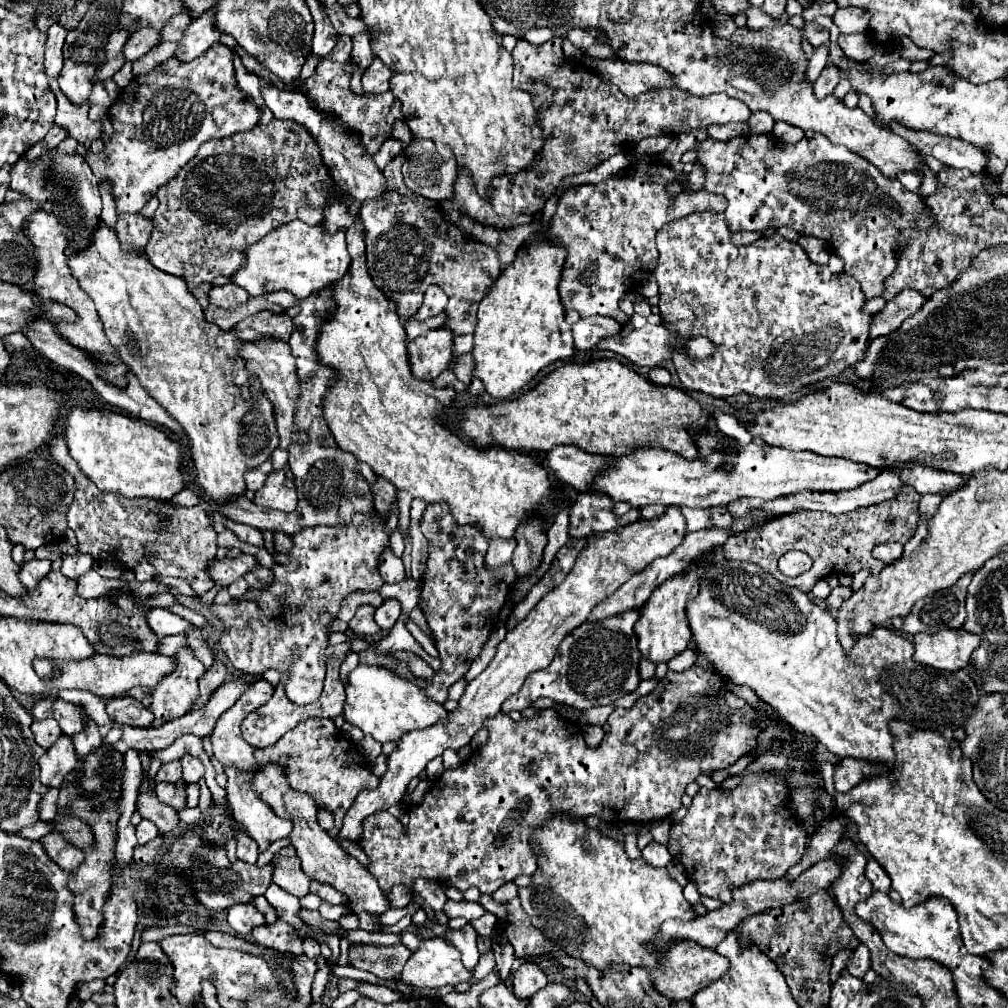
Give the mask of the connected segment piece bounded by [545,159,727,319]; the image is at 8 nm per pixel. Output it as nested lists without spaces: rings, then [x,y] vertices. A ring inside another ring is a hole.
[[[639,159],[625,173],[601,183],[571,185],[563,193],[557,213],[545,223],[551,225],[547,237],[563,243],[569,251],[559,285],[561,303],[567,311],[575,309],[581,317],[607,315],[617,319],[619,299],[643,275],[655,273],[659,257],[655,237],[663,225],[695,212],[724,213],[727,208],[723,195],[687,189],[687,173],[683,173],[683,191],[671,197],[667,185],[675,179],[675,171],[667,165]]]

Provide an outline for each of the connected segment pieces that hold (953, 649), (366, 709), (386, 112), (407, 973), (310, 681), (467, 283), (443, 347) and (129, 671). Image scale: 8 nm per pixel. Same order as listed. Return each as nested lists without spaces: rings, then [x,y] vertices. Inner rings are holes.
[[[959,627],[955,631],[939,631],[935,635],[917,633],[913,643],[913,659],[917,663],[943,671],[957,671],[969,663],[971,653],[975,651],[975,647],[979,647],[979,637]]]
[[[357,665],[357,669],[349,673],[343,715],[351,725],[357,725],[365,735],[371,735],[379,743],[387,743],[397,741],[407,731],[425,729],[439,721],[447,721],[449,711],[441,703],[427,699],[417,685],[395,677],[389,669],[375,665]]]
[[[323,59],[315,73],[305,79],[305,81],[299,81],[297,87],[301,91],[307,93],[307,97],[323,111],[333,111],[333,115],[345,125],[349,127],[351,131],[359,133],[359,139],[365,147],[365,155],[367,157],[375,157],[375,151],[379,151],[379,147],[385,143],[385,139],[391,137],[391,127],[403,119],[403,113],[401,113],[401,105],[399,99],[395,95],[391,95],[391,91],[383,93],[383,95],[355,95],[349,87],[351,83],[351,73],[347,73],[345,69],[345,63],[337,63],[337,61],[331,61],[331,59]]]
[[[445,937],[423,939],[419,949],[405,963],[401,981],[415,987],[439,989],[443,985],[459,985],[471,981],[475,971],[469,971],[461,963],[461,951]]]
[[[375,513],[375,521],[373,521],[373,523],[367,523],[367,525],[361,525],[361,527],[349,525],[349,527],[313,527],[313,529],[303,529],[301,533],[297,533],[297,535],[293,537],[293,549],[291,549],[291,553],[289,553],[291,561],[289,561],[287,565],[275,565],[275,567],[273,567],[275,581],[273,581],[273,585],[271,585],[269,589],[251,589],[245,597],[235,599],[235,601],[229,603],[229,605],[213,605],[211,611],[223,621],[223,627],[225,627],[225,631],[223,631],[223,635],[221,635],[221,649],[227,653],[229,661],[231,661],[239,671],[243,671],[243,673],[247,673],[247,675],[261,675],[261,673],[267,671],[267,669],[277,669],[279,673],[287,673],[289,679],[287,679],[287,683],[285,683],[285,689],[287,689],[287,697],[289,697],[295,705],[307,705],[307,703],[317,701],[319,695],[321,695],[321,689],[323,689],[323,679],[325,679],[325,647],[327,647],[327,637],[329,637],[327,625],[337,617],[339,605],[341,605],[341,601],[343,601],[349,593],[353,593],[353,591],[357,591],[357,589],[359,589],[359,591],[377,591],[377,589],[381,587],[381,583],[383,583],[381,577],[379,577],[379,573],[377,573],[379,555],[381,555],[381,551],[389,545],[389,533],[383,529],[383,525],[385,525],[385,519],[383,519],[379,513]]]
[[[389,163],[383,169],[383,175],[387,177],[387,189],[397,191],[397,193],[389,193],[389,195],[379,199],[379,201],[385,203],[385,207],[377,207],[375,201],[367,201],[367,203],[363,203],[363,207],[359,211],[361,221],[365,225],[365,245],[367,245],[369,275],[373,279],[373,283],[377,285],[377,289],[381,289],[391,301],[397,303],[397,311],[399,311],[401,317],[409,317],[421,307],[425,287],[429,287],[431,283],[439,285],[441,289],[445,289],[445,293],[451,299],[451,303],[447,303],[447,309],[445,309],[447,315],[449,315],[445,325],[455,335],[473,333],[475,331],[475,307],[479,305],[479,299],[483,299],[483,295],[487,293],[487,287],[501,273],[499,253],[497,253],[497,249],[493,245],[481,243],[481,241],[465,235],[461,229],[455,229],[455,235],[443,235],[443,221],[437,215],[437,205],[433,201],[429,201],[429,199],[423,199],[421,195],[415,195],[403,183],[401,165],[403,163]]]
[[[447,327],[431,329],[429,333],[413,339],[407,345],[413,375],[417,379],[433,381],[443,371],[447,371],[453,357],[453,339],[455,335],[451,335]]]
[[[133,653],[129,657],[113,657],[113,655],[93,655],[83,661],[65,661],[63,673],[55,681],[55,689],[85,689],[95,693],[101,699],[125,697],[131,687],[155,687],[163,677],[175,671],[175,659],[155,653]]]

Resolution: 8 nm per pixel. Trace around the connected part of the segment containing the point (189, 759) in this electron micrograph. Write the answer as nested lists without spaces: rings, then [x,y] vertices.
[[[183,755],[181,765],[183,765],[183,781],[185,783],[197,783],[205,775],[203,763],[199,759],[195,759],[193,755]]]

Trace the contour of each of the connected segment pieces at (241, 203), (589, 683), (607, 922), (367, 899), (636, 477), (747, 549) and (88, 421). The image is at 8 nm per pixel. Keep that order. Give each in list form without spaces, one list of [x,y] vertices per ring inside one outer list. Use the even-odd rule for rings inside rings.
[[[273,119],[269,125],[257,125],[251,131],[235,133],[227,139],[211,139],[203,143],[197,155],[171,179],[159,187],[159,207],[153,215],[153,233],[145,247],[145,253],[157,269],[183,277],[189,289],[195,289],[203,281],[213,281],[219,275],[231,277],[231,271],[239,271],[243,263],[243,251],[263,239],[263,235],[275,231],[289,221],[303,221],[307,225],[323,223],[327,203],[337,195],[335,181],[319,155],[319,145],[311,139],[311,133],[295,121]]]
[[[629,609],[603,621],[581,623],[563,639],[553,663],[543,671],[531,673],[525,679],[523,689],[505,701],[501,711],[503,713],[523,711],[541,697],[549,697],[555,703],[563,703],[575,709],[589,709],[611,705],[615,699],[633,693],[641,683],[639,677],[641,655],[633,631],[633,625],[639,621],[639,611],[641,609]]]
[[[555,815],[549,823],[543,823],[531,837],[535,851],[539,853],[539,867],[531,877],[531,887],[519,889],[519,899],[525,913],[531,917],[533,927],[537,927],[543,937],[547,937],[555,947],[563,949],[569,957],[579,957],[591,967],[609,969],[613,963],[627,963],[631,967],[661,967],[661,959],[675,945],[675,941],[667,943],[667,947],[651,947],[655,943],[655,935],[663,921],[675,919],[695,919],[697,913],[683,899],[683,887],[671,879],[667,869],[657,869],[647,865],[643,859],[631,861],[621,843],[603,837],[597,829],[589,829],[585,821],[575,821],[567,815]],[[563,901],[571,909],[563,909]]]
[[[267,765],[267,767],[259,769],[259,773],[253,779],[253,789],[261,795],[261,799],[265,799],[273,807],[273,811],[279,817],[285,817],[285,819],[291,819],[293,821],[293,831],[291,831],[289,839],[291,839],[291,845],[297,849],[297,857],[301,859],[303,871],[311,879],[321,881],[321,883],[327,883],[327,885],[335,887],[337,891],[343,891],[343,895],[347,895],[347,899],[351,901],[353,913],[361,921],[359,929],[379,931],[379,915],[389,909],[389,899],[383,895],[383,891],[379,889],[377,879],[369,873],[369,869],[363,867],[351,855],[347,855],[329,837],[329,833],[319,827],[317,817],[315,817],[317,815],[317,807],[315,807],[313,799],[307,793],[301,793],[301,791],[291,789],[291,785],[285,779],[281,767],[277,767],[277,765]]]
[[[753,443],[741,447],[737,445],[737,459],[731,471],[723,471],[721,465],[729,461],[721,453],[713,453],[707,459],[697,457],[693,461],[683,459],[677,453],[665,449],[639,447],[631,455],[617,457],[611,467],[595,477],[595,487],[591,491],[601,491],[611,495],[613,501],[629,501],[633,507],[643,505],[685,505],[685,507],[715,507],[727,505],[739,497],[759,497],[763,501],[795,495],[801,491],[845,491],[855,489],[877,477],[881,469],[859,465],[849,459],[823,457],[811,451],[787,451],[783,447],[761,449]],[[675,501],[675,503],[671,503]]]
[[[907,485],[899,491],[899,495],[895,499],[879,503],[879,505],[859,507],[851,513],[831,515],[831,513],[823,513],[823,511],[795,511],[795,513],[789,513],[789,515],[769,521],[761,529],[755,529],[755,531],[749,529],[749,531],[731,535],[727,539],[727,543],[723,545],[723,553],[727,559],[755,563],[755,565],[763,567],[763,571],[767,571],[769,575],[779,579],[781,583],[799,587],[799,591],[809,593],[821,577],[853,575],[853,573],[861,571],[863,567],[869,567],[871,573],[881,571],[883,563],[873,559],[873,555],[871,555],[873,547],[879,543],[885,543],[885,541],[899,541],[905,545],[915,535],[915,529],[919,523],[919,499],[921,499],[921,495],[913,487]],[[793,549],[805,551],[813,559],[813,567],[809,571],[805,571],[803,575],[789,579],[779,573],[777,559],[783,553],[793,551]]]
[[[73,409],[67,417],[67,447],[69,455],[77,461],[83,473],[105,493],[119,493],[123,497],[149,497],[153,499],[171,499],[179,491],[185,489],[183,481],[183,449],[181,443],[171,439],[163,429],[149,425],[147,421],[127,417],[107,409]]]

